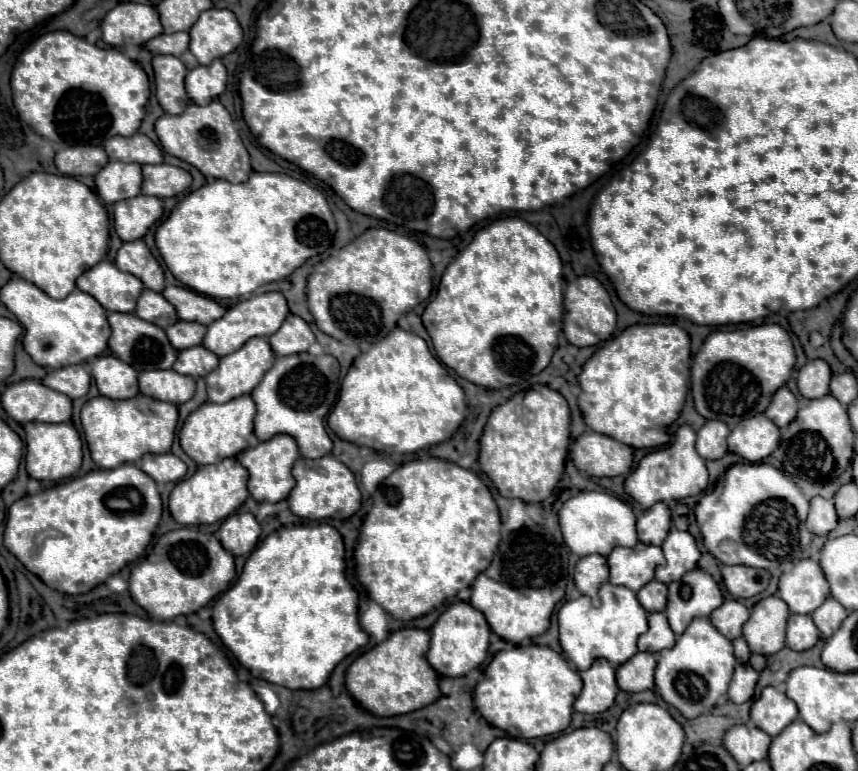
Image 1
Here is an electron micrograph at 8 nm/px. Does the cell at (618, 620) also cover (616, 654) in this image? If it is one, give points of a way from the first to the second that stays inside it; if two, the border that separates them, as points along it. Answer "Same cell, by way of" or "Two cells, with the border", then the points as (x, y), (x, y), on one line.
Same cell, by way of (626, 635), (622, 656)

